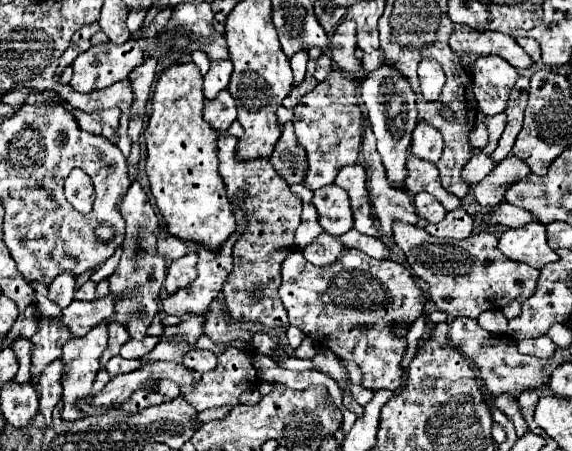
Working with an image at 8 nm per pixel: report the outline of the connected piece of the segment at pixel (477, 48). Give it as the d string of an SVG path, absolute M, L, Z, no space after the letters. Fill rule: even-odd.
M456 25L448 43L450 43L452 51L456 51L458 55L462 55L462 53L498 55L518 69L530 69L534 65L530 55L516 43L514 37L498 33L498 31L474 33L474 29Z

